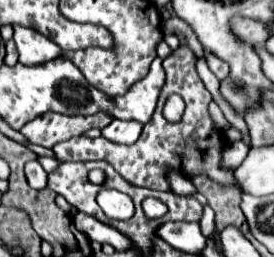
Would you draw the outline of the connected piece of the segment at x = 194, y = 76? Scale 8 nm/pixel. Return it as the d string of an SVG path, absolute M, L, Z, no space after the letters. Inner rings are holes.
M179 46L177 50L173 50L169 60L165 62L167 84L163 86L163 92L159 96L157 110L151 116L151 120L143 126L143 132L133 146L111 144L103 136L99 136L99 138L79 136L79 138L71 138L71 140L63 142L61 146L53 148L57 162L104 160L109 162L129 184L141 186L141 188L151 188L151 190L161 190L161 192L171 192L171 184L167 180L167 170L177 170L187 178L205 174L205 176L209 176L211 180L215 180L223 186L239 188L239 184L233 176L233 170L221 166L223 150L225 150L225 138L221 140L223 134L215 128L215 122L209 116L211 94L205 88L205 84L201 82L197 70L195 70L195 62L197 62L197 56L187 46ZM169 94L179 94L187 104L183 120L177 122L177 124L169 124L161 114L163 104L165 104Z

